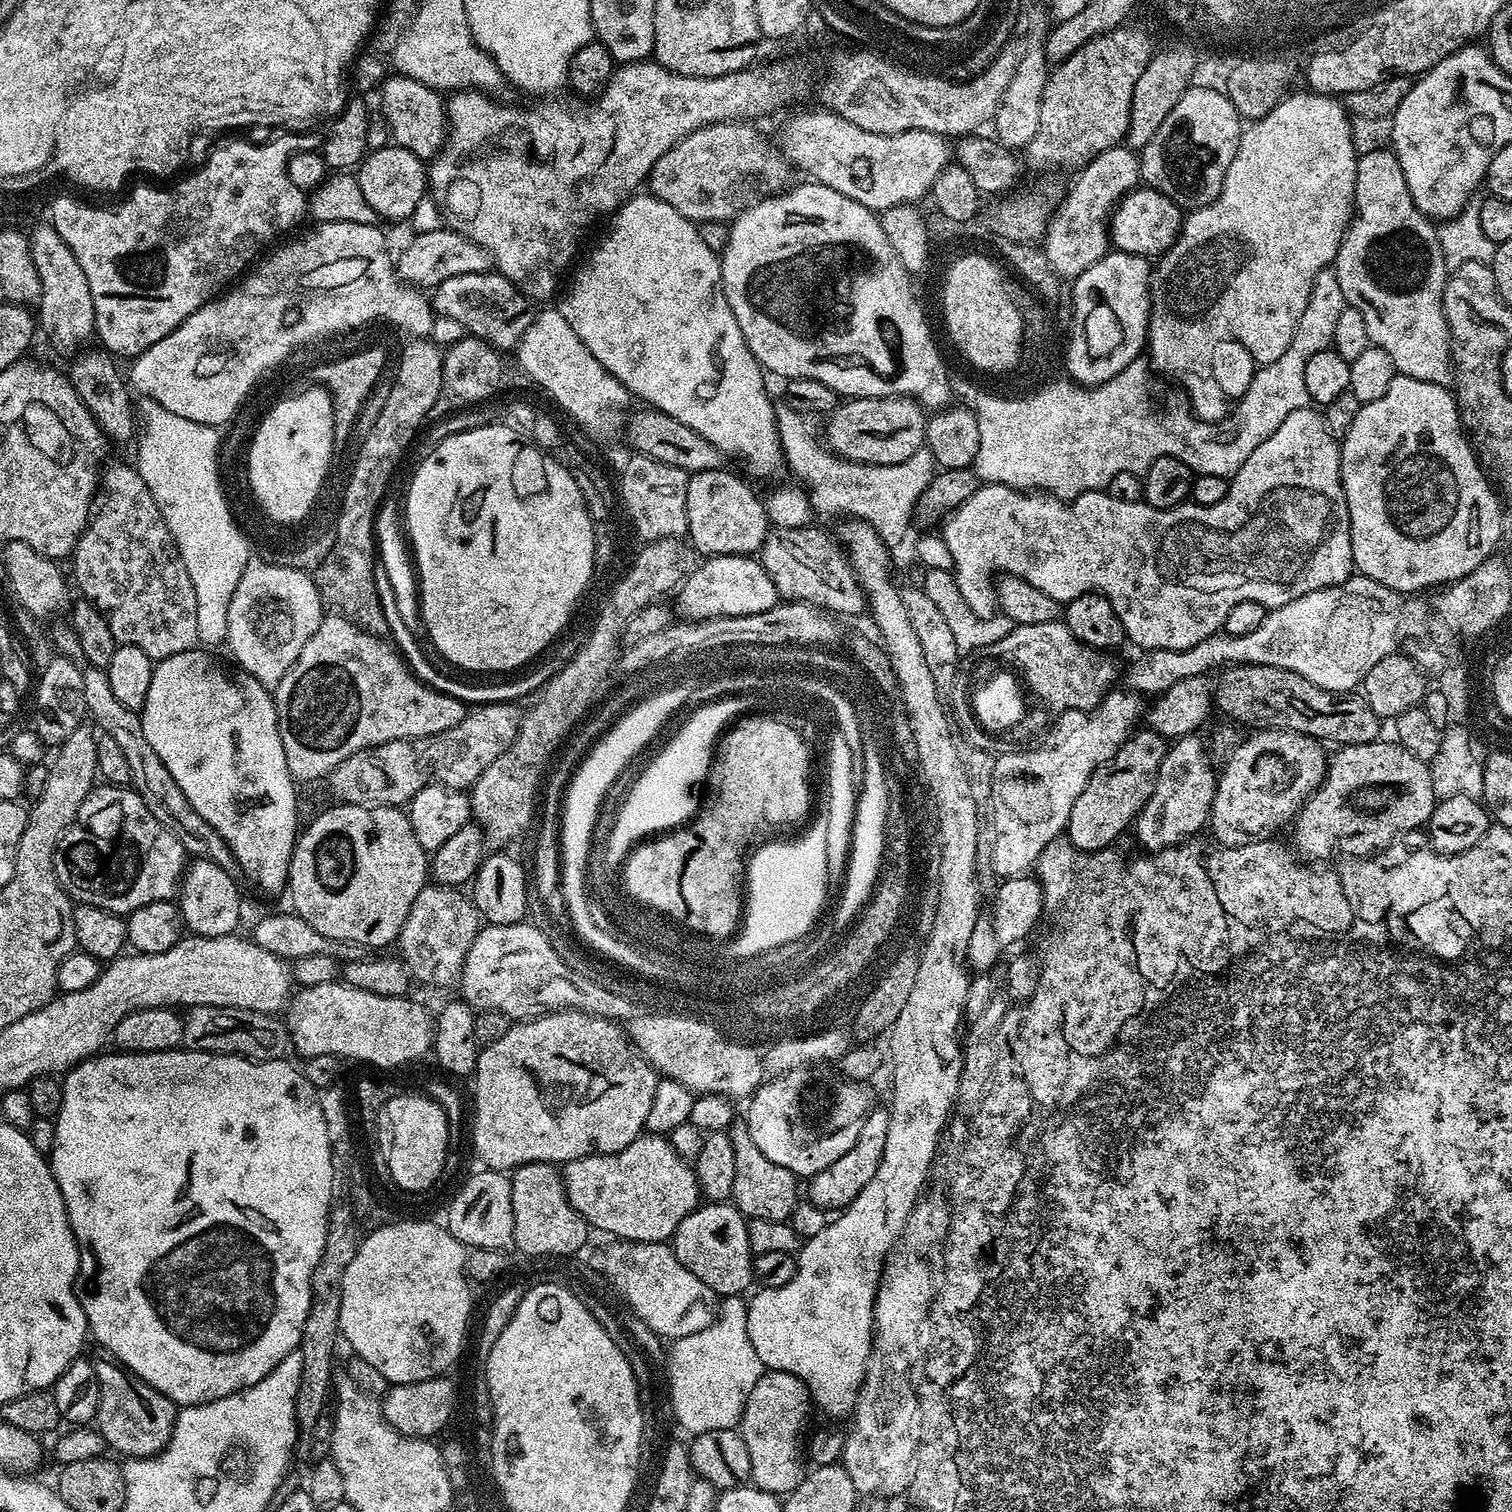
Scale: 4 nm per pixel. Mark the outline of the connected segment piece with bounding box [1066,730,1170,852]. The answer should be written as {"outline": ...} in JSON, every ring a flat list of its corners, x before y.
{"outline":[[1151,730,1140,731,1133,731,1128,741,1116,751,1114,758,1102,762,1102,766,1098,766,1098,770,1094,770,1094,774,1086,782,1082,794,1078,794,1078,802,1074,802,1074,806,1070,810,1070,818,1066,829,1066,839,1075,848,1080,848,1083,852,1096,852,1099,848,1115,845,1117,843,1115,840,1127,828,1129,831,1130,825,1140,815,1144,804,1152,796,1152,792,1156,788,1156,774,1160,771,1160,763,1168,752,1170,744,1165,737,1159,736,1157,732]]}

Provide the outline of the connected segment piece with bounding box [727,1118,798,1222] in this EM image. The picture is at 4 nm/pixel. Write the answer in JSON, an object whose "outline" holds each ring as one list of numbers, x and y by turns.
{"outline":[[733,1119,727,1133,734,1150,732,1200,737,1210,748,1220,770,1218,771,1220,791,1221,792,1212,798,1203,798,1197,796,1197,798,1177,790,1170,786,1170,786,1166,778,1166,778,1162,770,1162,770,1158,766,1158,766,1154,758,1150,754,1138,750,1138,747,1119]]}

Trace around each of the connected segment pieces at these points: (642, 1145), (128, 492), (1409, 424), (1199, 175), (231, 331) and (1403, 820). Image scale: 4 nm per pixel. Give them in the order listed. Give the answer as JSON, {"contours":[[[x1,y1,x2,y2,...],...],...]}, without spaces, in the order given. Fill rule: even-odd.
{"contours":[[[642,1134,630,1146,605,1156,583,1156,570,1160,562,1168,564,1190,568,1194,570,1206,593,1229,609,1232,612,1238,620,1240,637,1240,659,1244,671,1241,678,1230,678,1222,686,1218,701,1203,700,1183,696,1181,695,1167,689,1161,678,1158,672,1149,671,1139,663,1136]],[[112,464,106,468,102,472,102,488,108,491,104,505,95,509,71,553,79,595,108,619,110,634,114,634,117,645,138,646,138,650,145,652,153,662,191,652,200,644,198,598,194,594,194,582,190,582,190,574,186,574,176,539,170,534,162,510,139,471,128,464]],[[1397,374,1390,382,1390,387,1386,389,1386,394,1382,394,1382,398,1360,407,1358,418,1354,418,1354,426,1350,426,1350,430,1342,438,1340,477,1346,494,1346,506,1350,510,1352,563,1359,575,1374,578,1374,582,1382,582,1382,586,1401,594,1420,594,1423,593,1420,592,1423,588,1435,589,1437,586,1447,586,1457,580,1463,580,1475,568,1482,566,1482,562,1493,559,1495,552,1492,551,1499,546,1500,535,1504,532,1504,512,1500,509,1501,497,1481,468,1480,461,1476,459,1476,454,1461,425,1460,410,1456,406,1453,393,1445,385,1422,382,1418,378]],[[1189,87,1182,98,1178,98,1174,110,1166,114,1166,122,1158,126,1158,134,1154,134,1154,138,1150,138,1150,142,1139,153,1141,181,1173,200,1181,210,1205,208,1220,197,1226,170,1230,170,1230,162,1234,162,1234,154,1238,154,1241,135,1240,115,1234,110,1227,94,1210,88]],[[330,222,329,224,320,224,319,226,316,226,316,229,314,229,313,232,306,233,301,240,296,240,293,244,286,245,285,248,277,247,275,249,277,252,274,253,269,260,261,259,259,263,257,263,255,267,253,267,251,271,239,281,239,283,232,286,237,286,237,288,229,287,223,294,217,295,215,298,209,300,208,303,203,304,198,310,194,310,194,314,190,314,190,318,183,320,173,332,166,334,166,338,154,342,154,346,150,346,146,351,141,352,139,356,135,357,135,359,131,361,131,387,135,389,135,391,137,388,137,390,141,392,139,394,141,397,158,402,166,410,170,410,182,418,190,418,190,422,221,426,220,424,226,423,229,419,227,422,228,424,229,421,237,415,235,412,239,410,240,403,251,394,252,387,254,387,255,384,275,366,275,364,282,363,283,360,295,350,295,348,300,348,303,344,310,343,311,340,320,340,323,336,334,335,335,332,348,332,351,328,360,328,363,324,370,323,371,320,382,319,383,316,389,316,390,319,397,320,406,331,412,332,408,334,411,334,413,337,431,337,432,322,434,319,432,301,423,291,421,291,421,289,413,288,411,284,402,283,400,277,396,275,393,257,391,255,388,257,388,252,384,249,384,236,378,229,379,227,377,227,376,224]],[[1384,743,1350,744,1341,747,1337,751,1340,753,1331,757,1328,773,1321,780,1320,787,1301,804,1294,817,1296,825,1292,828,1292,840,1296,843,1294,852,1297,857,1305,861,1328,860,1335,852,1341,852,1347,858,1368,858,1383,852,1401,834,1427,825,1438,803,1431,767,1425,761,1414,758,1414,754,1400,743]]]}

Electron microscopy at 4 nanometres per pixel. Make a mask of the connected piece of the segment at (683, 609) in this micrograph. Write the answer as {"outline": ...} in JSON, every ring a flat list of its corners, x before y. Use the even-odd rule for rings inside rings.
{"outline":[[710,556,680,584,676,604,685,621,717,620,719,616,762,614,778,602,774,582,759,559,747,556]]}

